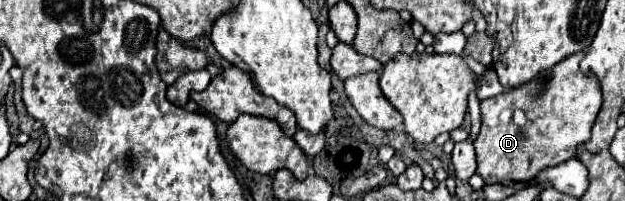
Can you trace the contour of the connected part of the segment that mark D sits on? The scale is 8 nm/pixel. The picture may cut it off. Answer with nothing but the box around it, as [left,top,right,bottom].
[474,51,602,185]

